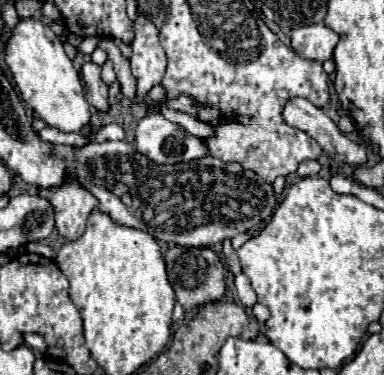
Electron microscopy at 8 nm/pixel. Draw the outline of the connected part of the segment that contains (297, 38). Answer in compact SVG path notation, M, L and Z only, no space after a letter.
M323 23L303 25L291 31L291 49L303 59L313 59L321 63L325 59L331 59L337 41L339 35Z

